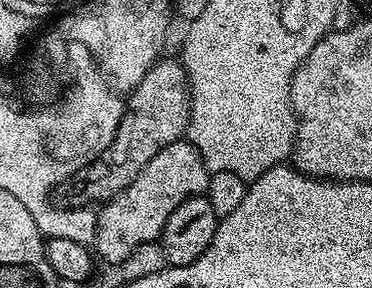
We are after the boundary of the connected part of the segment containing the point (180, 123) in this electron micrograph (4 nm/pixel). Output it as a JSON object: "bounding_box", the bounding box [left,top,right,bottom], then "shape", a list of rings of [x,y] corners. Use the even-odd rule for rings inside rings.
{"bounding_box":[63,57,189,204],"shape":[[[162,57],[147,72],[147,76],[139,80],[137,87],[128,91],[125,112],[108,150],[103,151],[97,161],[89,163],[68,179],[63,191],[73,204],[108,202],[123,192],[123,188],[127,188],[127,184],[131,184],[143,168],[147,168],[147,160],[151,160],[151,156],[163,152],[167,144],[182,141],[188,128],[189,77],[176,57]]]}

